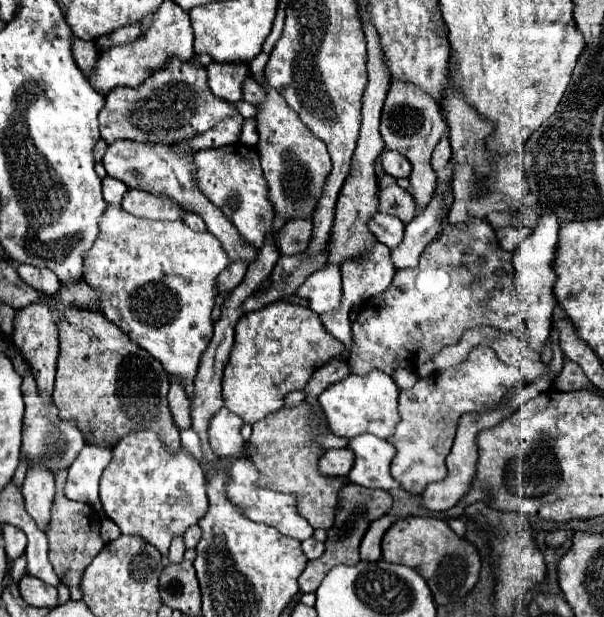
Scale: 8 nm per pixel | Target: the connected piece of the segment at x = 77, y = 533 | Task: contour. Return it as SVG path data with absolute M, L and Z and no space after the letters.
M60 469L56 473L56 497L54 497L54 503L52 503L52 517L50 517L50 525L48 525L48 531L46 531L46 537L48 537L48 543L50 543L48 557L50 557L50 563L56 571L56 575L60 577L60 581L70 587L72 601L80 601L82 593L78 589L78 581L80 581L84 569L92 563L92 559L104 547L104 541L100 537L100 517L98 517L98 513L94 513L94 509L84 505L84 503L70 501L64 495L64 483L66 483L66 469Z

